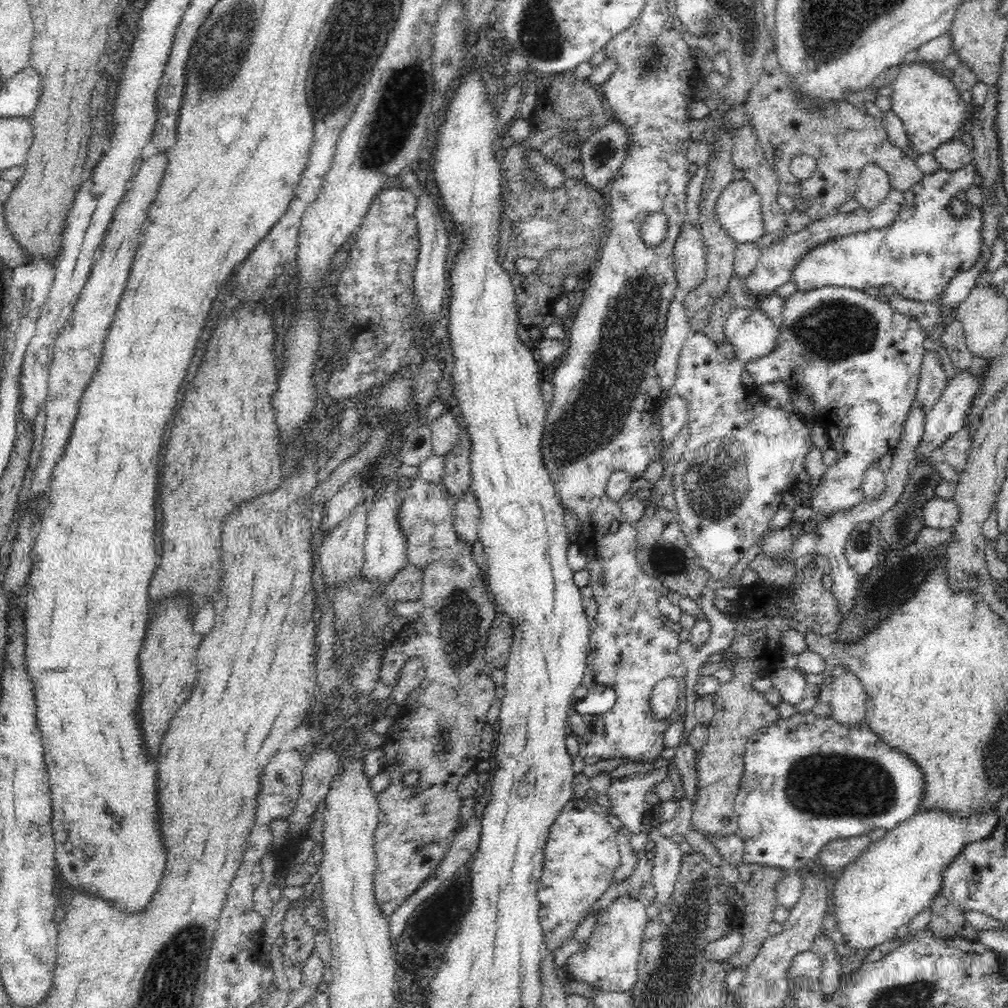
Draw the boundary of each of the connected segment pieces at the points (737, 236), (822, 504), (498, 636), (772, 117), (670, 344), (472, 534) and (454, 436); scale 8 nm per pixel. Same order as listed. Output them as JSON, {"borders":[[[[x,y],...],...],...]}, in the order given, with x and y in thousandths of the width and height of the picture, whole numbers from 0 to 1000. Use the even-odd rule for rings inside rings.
{"borders":[[[[742,178],[728,179],[716,188],[709,213],[718,230],[732,243],[746,241],[760,232],[755,194]]],[[[827,284],[788,290],[780,298],[780,302],[776,306],[776,311],[773,316],[771,316],[771,323],[774,329],[768,349],[764,349],[764,353],[756,353],[754,356],[741,360],[739,367],[742,367],[744,372],[748,374],[748,382],[755,383],[757,381],[764,381],[764,379],[778,379],[785,389],[797,389],[803,395],[803,398],[807,401],[807,418],[812,419],[812,421],[817,424],[821,432],[822,442],[830,448],[830,455],[827,461],[820,464],[815,472],[812,487],[807,490],[804,498],[800,500],[806,503],[808,508],[813,508],[813,510],[817,510],[818,512],[826,508],[838,507],[857,496],[857,489],[854,484],[859,466],[861,466],[861,463],[864,463],[865,459],[872,458],[876,452],[885,449],[897,430],[896,424],[899,413],[905,407],[907,395],[910,395],[913,369],[918,355],[918,345],[915,341],[917,341],[917,337],[919,337],[921,331],[918,331],[915,323],[909,317],[890,310],[882,302],[873,300],[873,298],[862,294],[858,289]]],[[[494,606],[483,631],[481,656],[490,659],[492,664],[499,664],[502,661],[508,637],[509,621],[507,613]]],[[[761,50],[756,73],[746,84],[738,109],[752,136],[756,154],[771,175],[773,189],[787,196],[790,209],[800,211],[807,219],[829,212],[833,202],[847,196],[850,177],[859,163],[870,163],[878,169],[884,187],[891,190],[918,177],[908,157],[887,146],[881,140],[881,132],[876,132],[874,121],[865,114],[840,99],[823,99],[818,103],[799,99],[788,76],[776,70],[770,51]],[[794,154],[810,158],[810,171],[800,179],[792,179],[783,168],[786,157]]],[[[671,294],[665,297],[660,329],[650,358],[655,387],[668,387],[673,371],[673,357],[679,340],[686,332],[686,322],[678,300]]],[[[467,488],[454,493],[451,499],[450,524],[453,531],[466,542],[475,536],[476,513],[474,495]]],[[[445,406],[427,419],[426,423],[430,450],[435,452],[444,450],[453,441],[459,425],[456,414]]]]}

